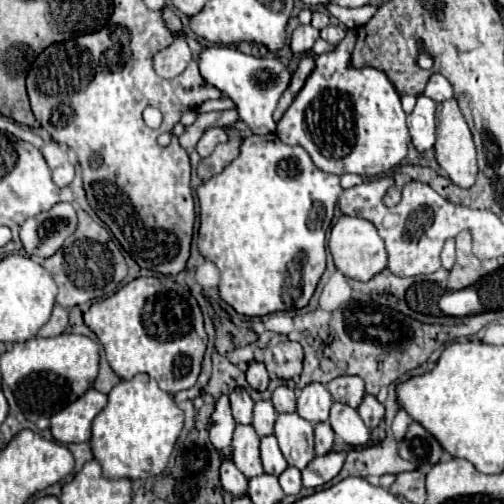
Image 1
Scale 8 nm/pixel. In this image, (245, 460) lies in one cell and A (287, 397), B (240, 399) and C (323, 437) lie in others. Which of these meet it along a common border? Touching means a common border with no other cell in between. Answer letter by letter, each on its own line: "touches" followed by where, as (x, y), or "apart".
A: apart
B: touches (244, 424)
C: apart

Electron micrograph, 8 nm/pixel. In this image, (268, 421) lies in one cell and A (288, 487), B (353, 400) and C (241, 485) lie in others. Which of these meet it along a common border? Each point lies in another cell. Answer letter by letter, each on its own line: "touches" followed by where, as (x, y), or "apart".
A: apart
B: apart
C: apart

